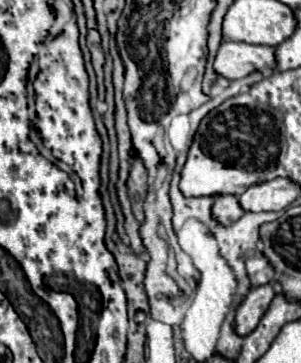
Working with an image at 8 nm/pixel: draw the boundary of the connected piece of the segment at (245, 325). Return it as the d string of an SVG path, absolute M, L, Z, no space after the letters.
M270 285L256 287L244 297L244 301L236 307L236 317L234 317L234 329L238 335L250 335L256 329L272 297L274 297L274 291Z

